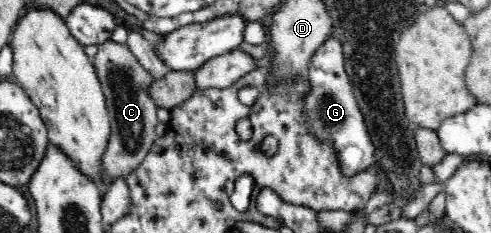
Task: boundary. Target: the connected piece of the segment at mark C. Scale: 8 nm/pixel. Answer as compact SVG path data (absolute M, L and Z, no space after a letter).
M108 39L98 45L97 54L94 56L96 74L98 75L104 97L108 99L107 107L110 111L111 131L105 153L101 158L101 170L107 184L118 180L120 176L126 179L130 172L134 172L154 146L157 138L156 109L158 106L150 98L147 88L153 81L152 75L138 62L125 44L120 44Z

